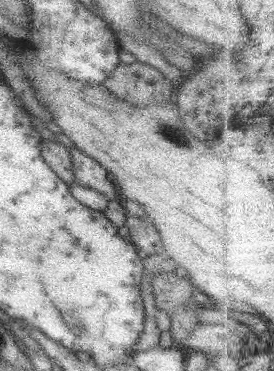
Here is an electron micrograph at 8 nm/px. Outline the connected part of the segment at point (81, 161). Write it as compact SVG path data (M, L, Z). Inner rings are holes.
M75 146L69 148L69 152L73 160L73 169L75 169L75 182L101 192L110 201L120 200L118 188L113 185L113 182L109 181L107 169Z

